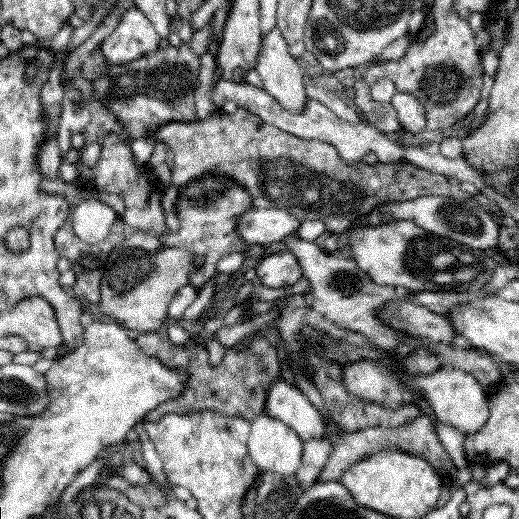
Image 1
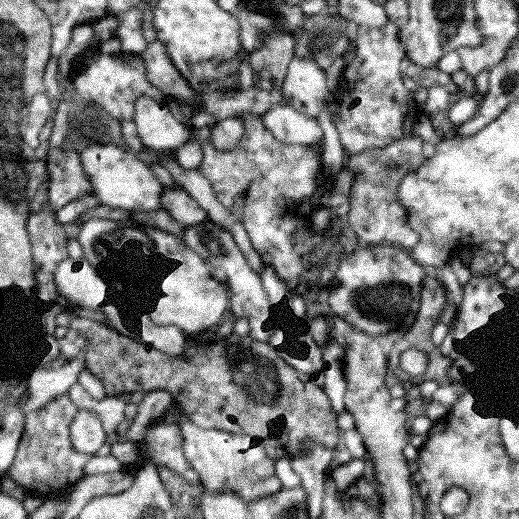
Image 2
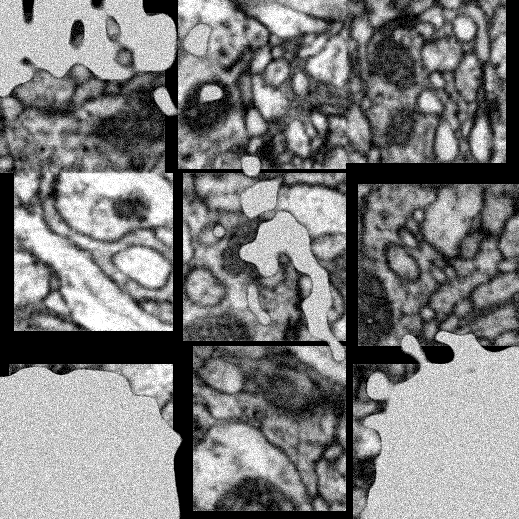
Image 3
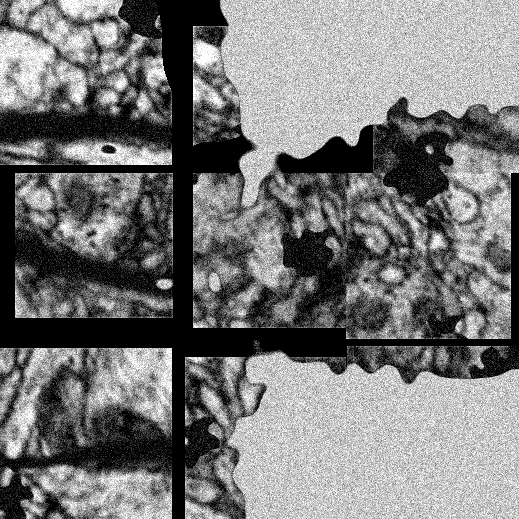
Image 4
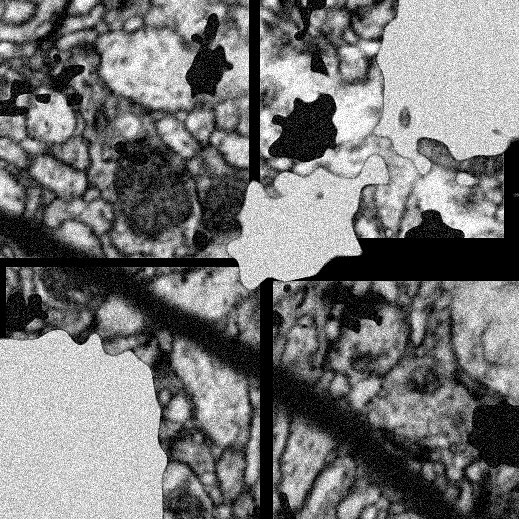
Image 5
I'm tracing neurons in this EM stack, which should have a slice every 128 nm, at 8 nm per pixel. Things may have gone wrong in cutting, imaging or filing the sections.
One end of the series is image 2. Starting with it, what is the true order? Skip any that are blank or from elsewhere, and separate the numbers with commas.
2, 1, 5, 3, 4

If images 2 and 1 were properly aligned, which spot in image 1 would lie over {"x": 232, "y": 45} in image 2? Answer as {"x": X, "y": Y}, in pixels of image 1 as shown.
{"x": 362, "y": 474}

